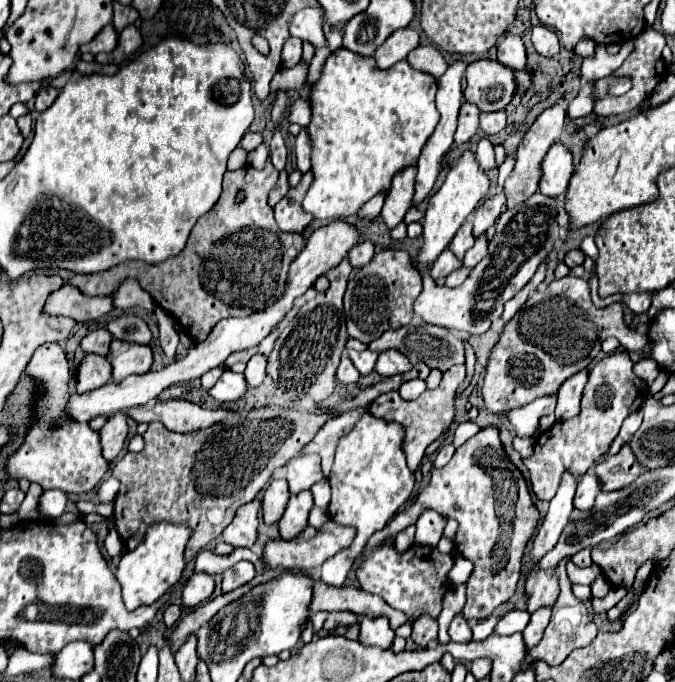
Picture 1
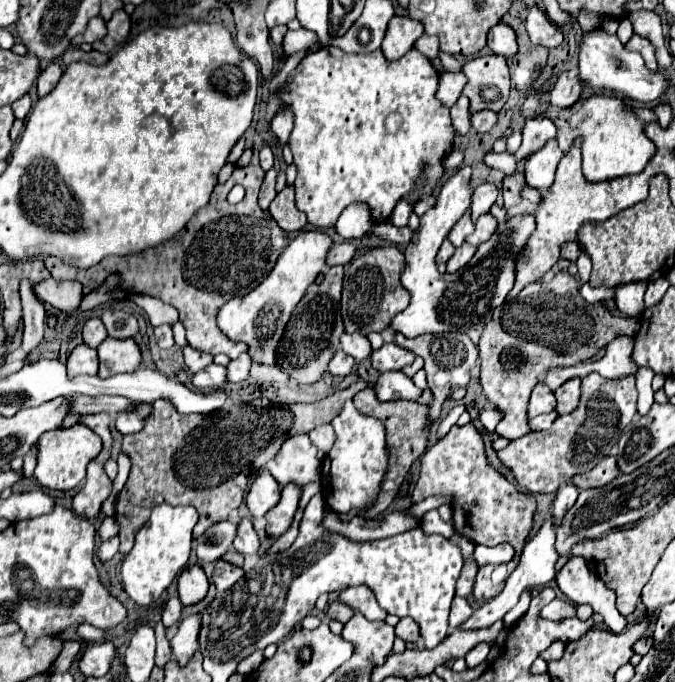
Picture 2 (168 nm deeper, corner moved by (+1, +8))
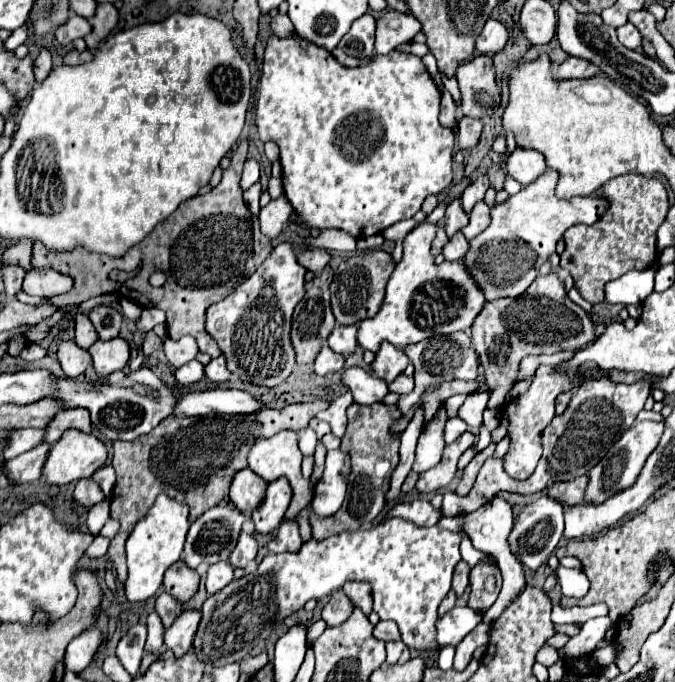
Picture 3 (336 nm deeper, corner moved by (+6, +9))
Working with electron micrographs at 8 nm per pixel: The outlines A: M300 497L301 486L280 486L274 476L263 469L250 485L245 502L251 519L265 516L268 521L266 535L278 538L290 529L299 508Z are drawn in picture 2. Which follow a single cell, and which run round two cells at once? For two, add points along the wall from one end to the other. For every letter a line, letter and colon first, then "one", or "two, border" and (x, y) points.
A: two, border (281, 486), (278, 502), (265, 516)

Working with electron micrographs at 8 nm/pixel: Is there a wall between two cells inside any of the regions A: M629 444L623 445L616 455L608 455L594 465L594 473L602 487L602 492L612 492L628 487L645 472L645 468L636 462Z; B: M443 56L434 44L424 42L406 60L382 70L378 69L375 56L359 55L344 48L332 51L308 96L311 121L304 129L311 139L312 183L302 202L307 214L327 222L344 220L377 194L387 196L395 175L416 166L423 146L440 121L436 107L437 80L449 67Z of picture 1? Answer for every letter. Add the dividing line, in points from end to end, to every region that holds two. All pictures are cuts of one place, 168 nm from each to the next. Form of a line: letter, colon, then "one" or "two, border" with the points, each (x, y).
A: one
B: two, border (406, 59), (414, 68), (429, 73), (436, 80)

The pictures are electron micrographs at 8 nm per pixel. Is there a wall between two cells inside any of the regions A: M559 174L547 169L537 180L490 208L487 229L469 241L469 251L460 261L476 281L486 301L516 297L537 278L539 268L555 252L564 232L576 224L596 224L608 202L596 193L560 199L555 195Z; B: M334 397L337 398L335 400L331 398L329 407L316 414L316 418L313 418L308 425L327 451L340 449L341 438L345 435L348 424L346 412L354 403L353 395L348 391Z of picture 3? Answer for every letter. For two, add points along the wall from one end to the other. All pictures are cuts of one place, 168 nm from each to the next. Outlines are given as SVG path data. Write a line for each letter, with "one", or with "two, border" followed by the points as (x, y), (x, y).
A: one
B: two, border (316, 418), (322, 419), (330, 427), (330, 430), (340, 438)

